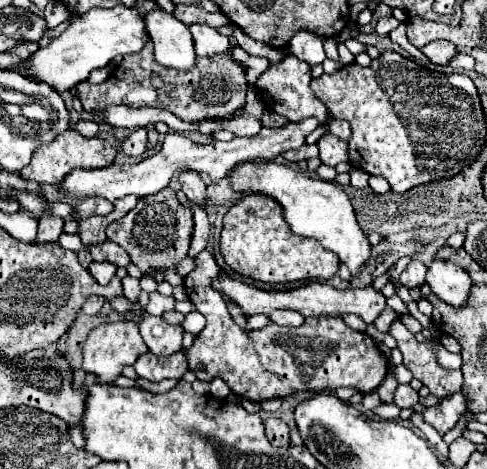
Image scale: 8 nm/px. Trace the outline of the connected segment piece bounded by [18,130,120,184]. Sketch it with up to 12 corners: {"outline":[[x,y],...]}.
{"outline":[[76,130],[44,144],[18,174],[60,184],[76,168],[112,164],[112,134],[84,138]]}

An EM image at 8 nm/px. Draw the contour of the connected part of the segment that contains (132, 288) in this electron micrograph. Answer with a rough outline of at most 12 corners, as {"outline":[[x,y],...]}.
{"outline":[[126,276],[122,280],[124,296],[130,302],[138,300],[138,278]]}

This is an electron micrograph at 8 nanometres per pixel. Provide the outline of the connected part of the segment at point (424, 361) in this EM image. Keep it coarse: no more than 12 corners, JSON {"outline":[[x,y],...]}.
{"outline":[[402,322],[388,334],[420,382],[462,388],[462,372],[438,364],[434,340],[418,342]]}

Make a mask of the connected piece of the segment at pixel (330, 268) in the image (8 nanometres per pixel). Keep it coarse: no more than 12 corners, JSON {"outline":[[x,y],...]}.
{"outline":[[274,200],[224,214],[220,254],[268,284],[328,280],[338,256],[292,234]]}

